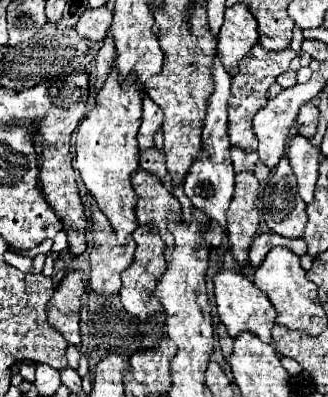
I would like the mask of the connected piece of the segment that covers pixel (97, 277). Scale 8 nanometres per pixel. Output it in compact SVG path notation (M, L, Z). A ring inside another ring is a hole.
M93 200L89 218L93 222L91 290L97 296L115 296L121 288L121 272L131 266L135 242L127 240L125 246L119 246L109 220Z

